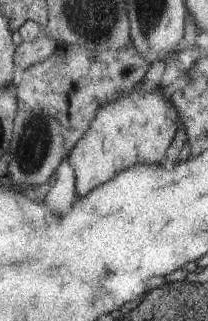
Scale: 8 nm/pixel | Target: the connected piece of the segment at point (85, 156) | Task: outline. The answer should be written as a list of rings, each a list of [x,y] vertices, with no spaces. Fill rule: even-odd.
[[[141,82],[118,100],[105,104],[99,108],[90,131],[68,157],[77,176],[76,196],[87,196],[91,190],[135,164],[162,164],[167,160],[167,150],[180,127],[178,109],[171,104],[171,98],[165,97],[161,84],[145,92]]]

